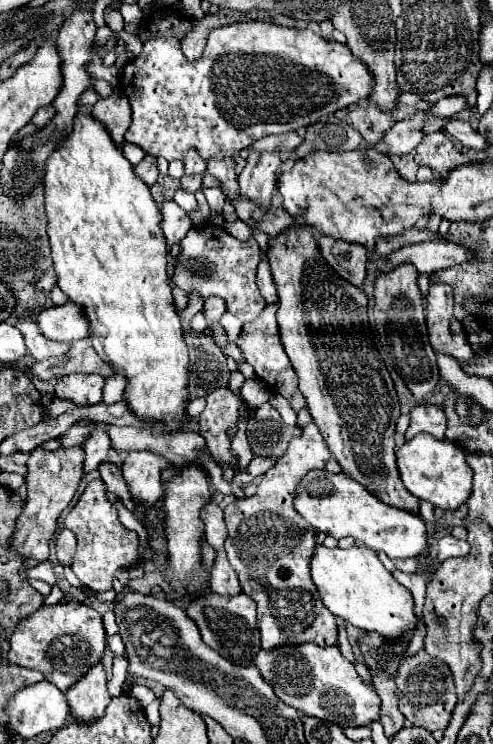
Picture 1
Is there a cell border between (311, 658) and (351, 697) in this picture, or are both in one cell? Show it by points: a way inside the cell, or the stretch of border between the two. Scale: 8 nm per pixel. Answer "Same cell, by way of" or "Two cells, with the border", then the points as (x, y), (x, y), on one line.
Same cell, by way of (339, 682), (353, 695)

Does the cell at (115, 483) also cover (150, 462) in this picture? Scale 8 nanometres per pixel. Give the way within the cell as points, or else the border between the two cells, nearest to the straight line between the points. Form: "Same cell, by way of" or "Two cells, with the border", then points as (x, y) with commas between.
Two cells, with the border (121, 467), (130, 494), (133, 500), (137, 502), (138, 510)

